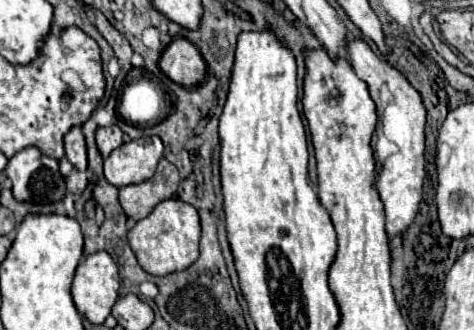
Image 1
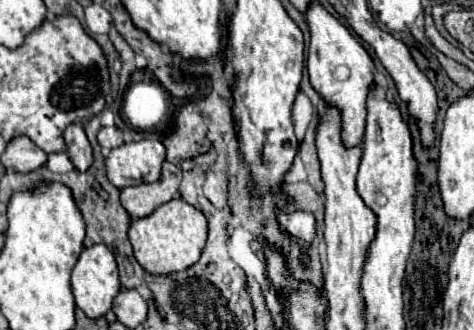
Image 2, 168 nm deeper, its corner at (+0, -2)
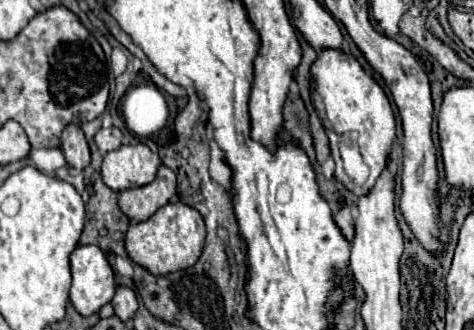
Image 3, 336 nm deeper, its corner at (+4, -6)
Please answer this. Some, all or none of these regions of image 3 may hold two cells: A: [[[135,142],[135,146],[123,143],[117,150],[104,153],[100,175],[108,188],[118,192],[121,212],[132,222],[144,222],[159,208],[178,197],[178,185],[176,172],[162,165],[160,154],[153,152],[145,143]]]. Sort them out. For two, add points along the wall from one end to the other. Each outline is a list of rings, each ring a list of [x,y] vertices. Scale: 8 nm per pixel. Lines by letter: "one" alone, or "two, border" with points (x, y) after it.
A: two, border (162, 165), (157, 169), (155, 177), (149, 183), (129, 187), (118, 193)

